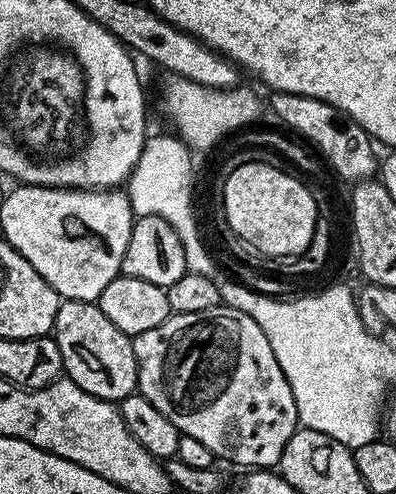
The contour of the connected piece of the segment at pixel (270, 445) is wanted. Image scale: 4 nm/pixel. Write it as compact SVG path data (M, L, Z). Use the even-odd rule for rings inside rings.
M229 307L209 309L192 315L176 313L164 323L160 323L160 327L152 327L152 331L144 331L139 337L133 338L133 345L138 364L137 392L146 397L148 403L152 403L152 407L156 407L156 411L168 415L168 419L172 419L172 423L176 423L176 427L181 431L183 437L200 439L200 443L204 443L204 447L208 447L208 451L212 451L215 458L222 460L223 457L224 460L231 461L234 465L250 465L246 467L254 471L266 471L277 466L280 455L284 455L284 447L288 447L288 439L292 439L292 435L300 428L300 422L296 411L296 399L292 395L292 387L272 351L272 343L268 343L268 335L264 335L264 331L260 331L260 323L256 323L256 319L252 319L244 311Z

